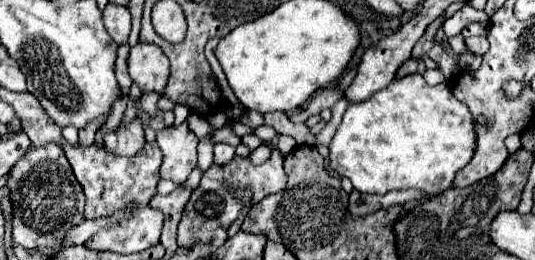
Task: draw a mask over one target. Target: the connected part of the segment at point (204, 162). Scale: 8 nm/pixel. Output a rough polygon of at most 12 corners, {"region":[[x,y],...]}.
{"region":[[209,137],[199,141],[197,167],[205,173],[213,165]]}

